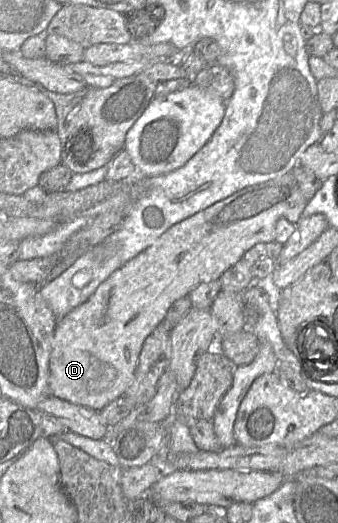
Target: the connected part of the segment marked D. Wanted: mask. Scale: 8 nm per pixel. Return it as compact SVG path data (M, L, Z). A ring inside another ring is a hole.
M289 171L266 182L245 187L171 226L152 245L115 270L84 303L57 321L49 360L50 395L96 411L123 396L134 380L145 339L165 320L171 305L188 296L199 284L218 280L254 245L273 242L279 219L296 224L308 202Z

